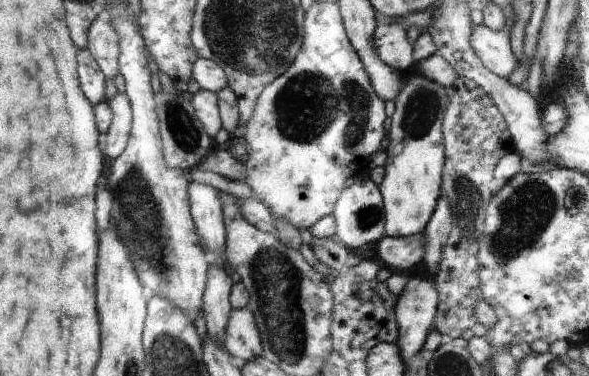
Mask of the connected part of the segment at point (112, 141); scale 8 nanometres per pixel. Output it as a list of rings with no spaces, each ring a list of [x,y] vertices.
[[[118,92],[111,100],[114,121],[109,134],[104,136],[104,152],[108,164],[116,161],[127,150],[131,140],[132,110],[128,92]]]

